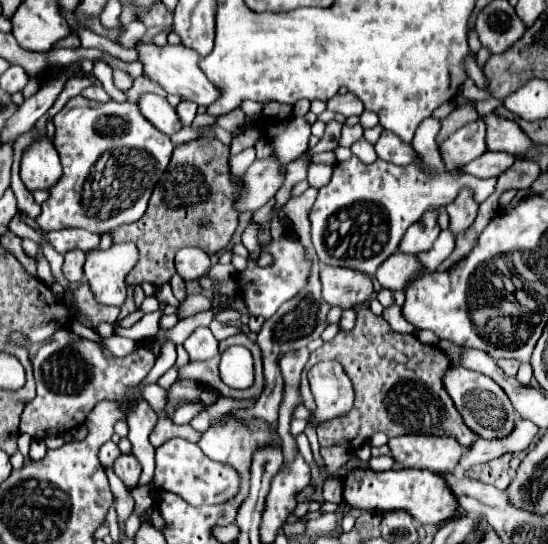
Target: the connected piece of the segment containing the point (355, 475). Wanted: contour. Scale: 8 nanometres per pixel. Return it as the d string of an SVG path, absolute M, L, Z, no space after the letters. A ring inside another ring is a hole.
M371 468L349 470L343 478L343 500L359 510L405 510L419 524L441 524L457 510L457 500L449 492L445 480L431 470L393 468L387 472L373 472ZM407 506L407 508L403 508Z

